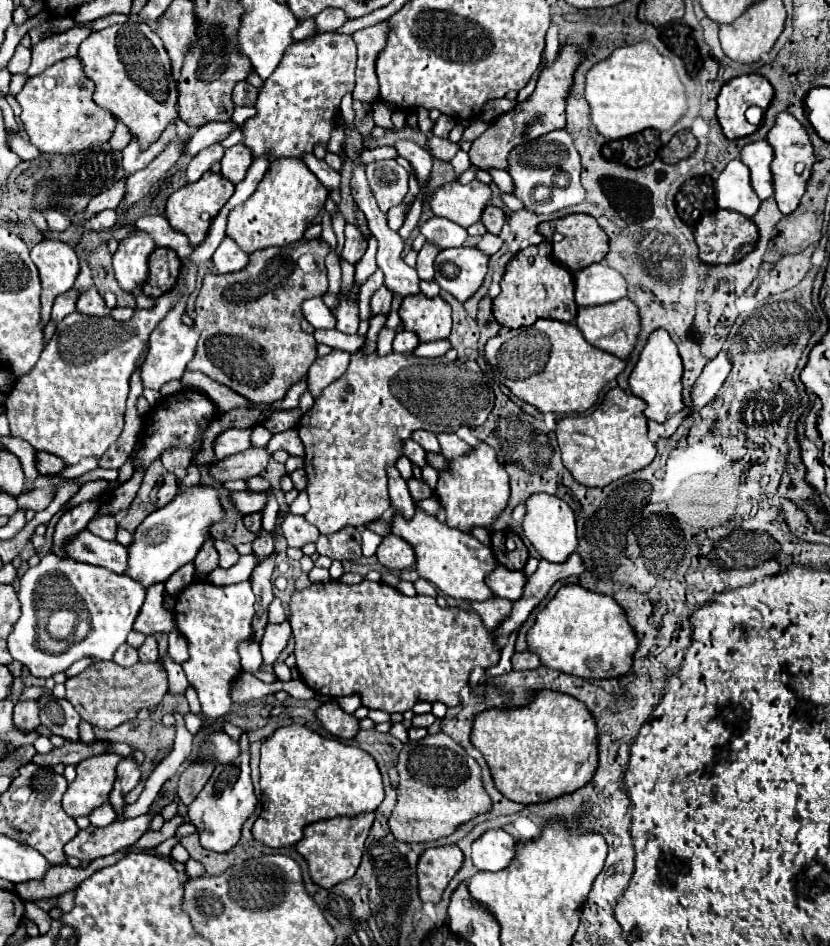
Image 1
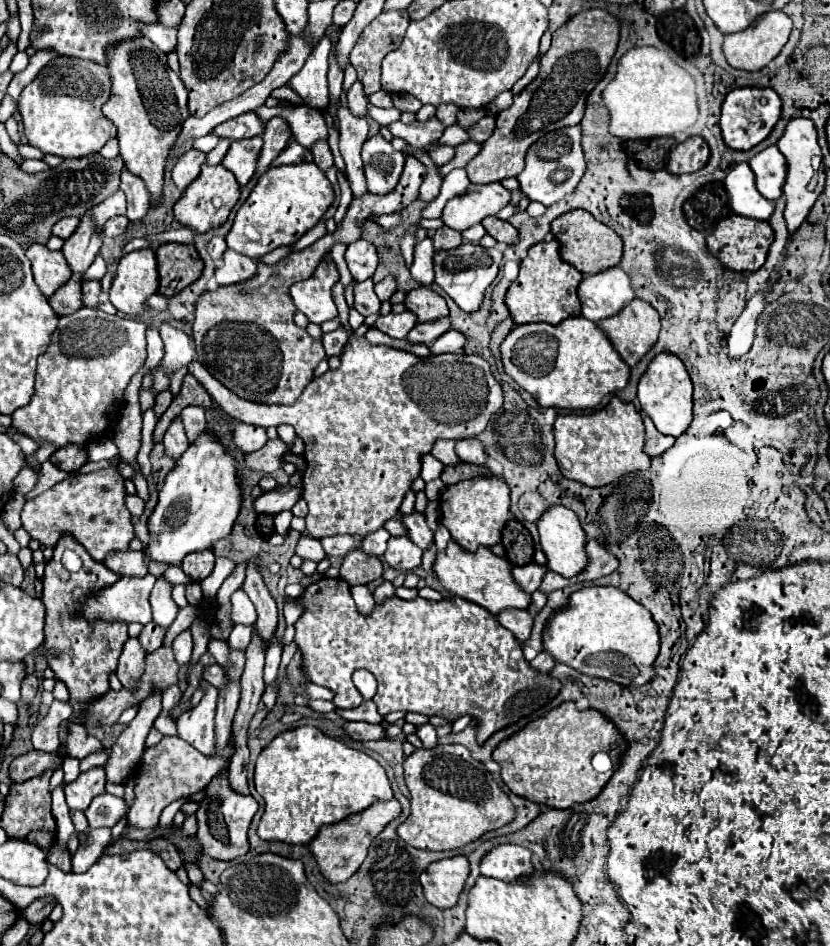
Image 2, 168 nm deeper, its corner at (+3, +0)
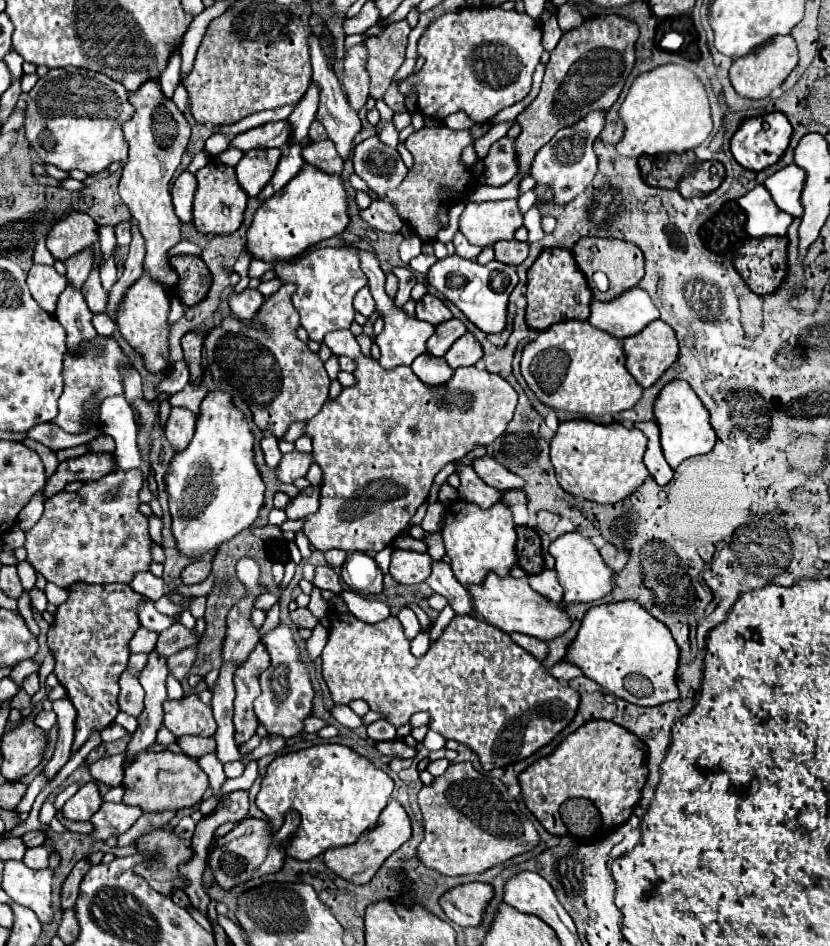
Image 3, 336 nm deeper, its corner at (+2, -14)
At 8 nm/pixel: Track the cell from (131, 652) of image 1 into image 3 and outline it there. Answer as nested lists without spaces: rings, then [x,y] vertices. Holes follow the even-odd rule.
[[[132,654],[128,668],[122,672],[120,676],[120,696],[118,696],[118,704],[120,710],[130,714],[130,716],[140,716],[144,710],[144,690],[138,682],[140,672],[146,666],[148,656],[146,654]]]

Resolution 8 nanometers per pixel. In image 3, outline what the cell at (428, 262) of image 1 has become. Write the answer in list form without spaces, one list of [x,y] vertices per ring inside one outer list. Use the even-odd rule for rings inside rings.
[[[456,232],[456,236],[454,236],[454,248],[456,248],[458,256],[470,258],[470,260],[474,260],[482,252],[482,248],[480,246],[472,246],[462,232]]]

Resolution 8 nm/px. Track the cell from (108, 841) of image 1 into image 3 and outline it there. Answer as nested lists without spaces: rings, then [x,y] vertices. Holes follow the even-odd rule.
[[[140,752],[126,766],[124,776],[124,804],[140,806],[144,812],[160,812],[160,810],[180,810],[186,806],[194,806],[202,800],[208,790],[208,780],[202,768],[184,754],[174,752]]]

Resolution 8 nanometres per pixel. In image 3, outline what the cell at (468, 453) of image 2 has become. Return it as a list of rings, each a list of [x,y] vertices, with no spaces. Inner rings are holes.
[[[484,456],[484,458],[478,458],[474,462],[474,470],[476,474],[492,488],[498,488],[502,492],[508,492],[508,490],[522,490],[524,488],[524,480],[516,474],[512,474],[508,468],[504,468],[502,464],[498,464],[494,458],[490,456]]]

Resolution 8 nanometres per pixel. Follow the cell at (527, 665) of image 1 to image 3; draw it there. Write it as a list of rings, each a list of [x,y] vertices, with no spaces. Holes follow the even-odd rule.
[[[568,662],[556,664],[550,672],[552,672],[552,676],[558,678],[560,682],[568,682],[568,680],[572,680],[572,678],[576,678],[576,676],[582,676],[582,670],[580,670],[578,666],[574,666],[574,664],[568,664]]]

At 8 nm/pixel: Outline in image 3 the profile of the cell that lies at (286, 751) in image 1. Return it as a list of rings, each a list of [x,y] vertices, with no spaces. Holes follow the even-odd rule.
[[[320,744],[308,750],[280,754],[266,770],[262,788],[256,798],[256,806],[268,816],[274,830],[282,826],[284,814],[290,808],[298,810],[302,816],[302,824],[294,834],[290,846],[286,848],[286,854],[298,860],[310,860],[324,854],[328,848],[354,844],[362,832],[366,832],[368,828],[374,828],[380,812],[388,804],[392,788],[394,788],[394,780],[386,772],[376,768],[368,758],[356,754],[354,750],[342,744]]]

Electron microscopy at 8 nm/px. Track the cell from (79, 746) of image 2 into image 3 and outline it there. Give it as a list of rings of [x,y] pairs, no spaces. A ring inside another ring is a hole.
[[[116,754],[116,756],[110,756],[110,758],[98,760],[88,768],[90,768],[90,774],[98,782],[104,782],[108,786],[122,786],[122,780],[124,780],[122,764],[124,762],[126,762],[126,754]]]

